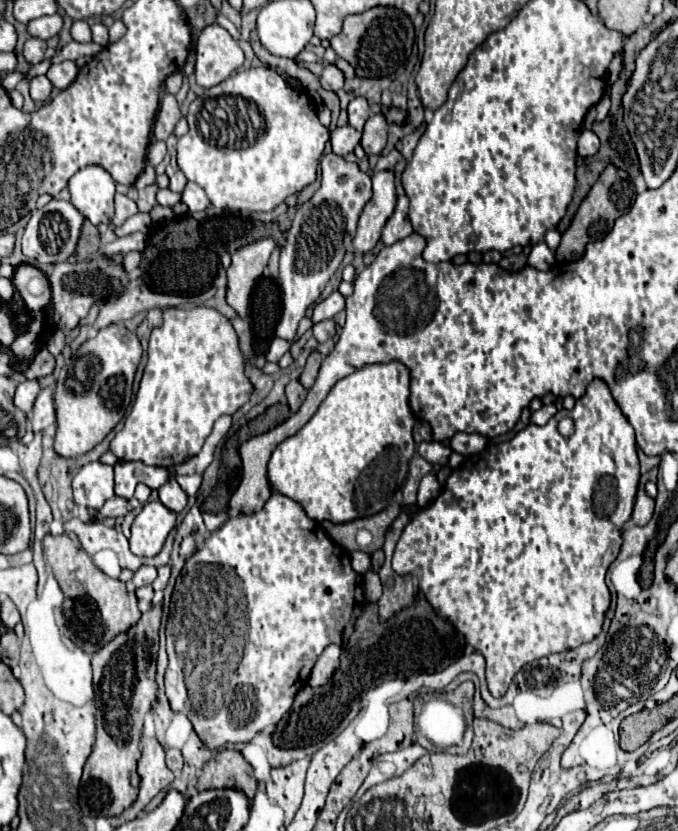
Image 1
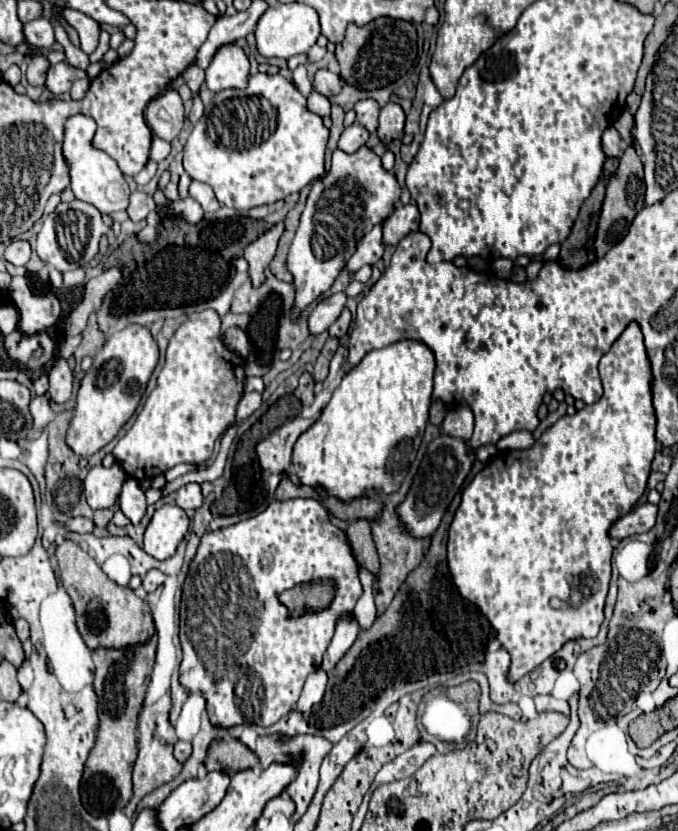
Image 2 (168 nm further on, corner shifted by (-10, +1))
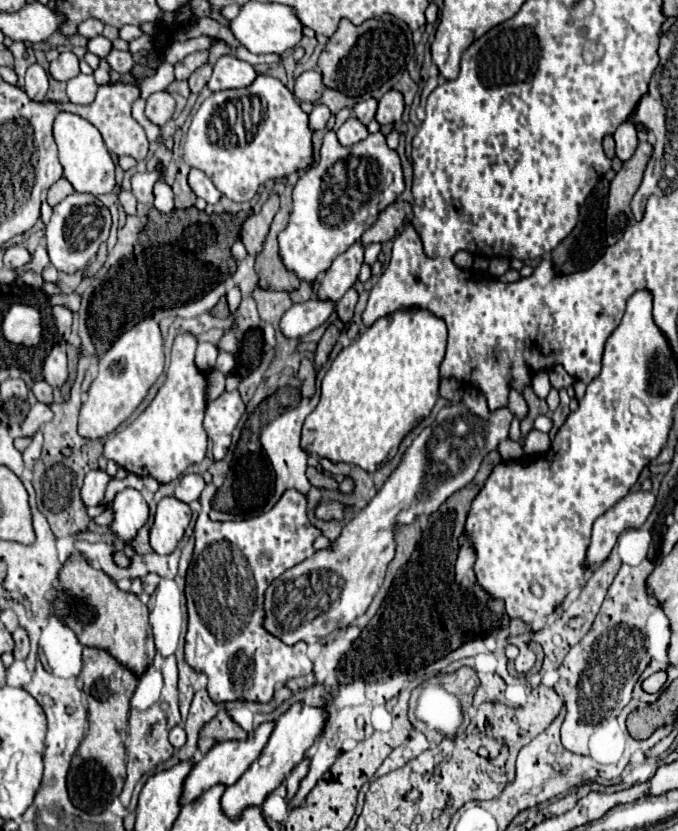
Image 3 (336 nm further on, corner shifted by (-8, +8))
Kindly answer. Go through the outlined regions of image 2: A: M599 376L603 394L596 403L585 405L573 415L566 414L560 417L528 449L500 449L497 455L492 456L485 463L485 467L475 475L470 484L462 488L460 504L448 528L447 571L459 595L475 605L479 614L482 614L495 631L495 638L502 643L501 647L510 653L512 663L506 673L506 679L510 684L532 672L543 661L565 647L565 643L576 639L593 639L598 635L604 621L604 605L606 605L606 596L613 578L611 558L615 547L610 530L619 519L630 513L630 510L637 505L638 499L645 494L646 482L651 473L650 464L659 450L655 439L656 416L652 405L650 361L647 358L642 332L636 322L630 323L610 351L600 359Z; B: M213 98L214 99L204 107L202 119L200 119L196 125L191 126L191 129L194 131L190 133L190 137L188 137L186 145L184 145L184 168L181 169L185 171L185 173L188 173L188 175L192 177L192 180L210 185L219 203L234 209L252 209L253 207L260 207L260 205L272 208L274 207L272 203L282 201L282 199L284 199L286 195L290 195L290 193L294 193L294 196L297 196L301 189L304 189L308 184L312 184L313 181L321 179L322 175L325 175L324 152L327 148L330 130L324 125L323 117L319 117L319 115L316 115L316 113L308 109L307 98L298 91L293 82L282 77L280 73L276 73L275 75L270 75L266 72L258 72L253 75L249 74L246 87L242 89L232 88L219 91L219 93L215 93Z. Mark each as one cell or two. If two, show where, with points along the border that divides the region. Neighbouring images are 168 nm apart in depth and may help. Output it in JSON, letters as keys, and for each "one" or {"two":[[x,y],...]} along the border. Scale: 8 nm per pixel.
{"A":"one","B":"one"}

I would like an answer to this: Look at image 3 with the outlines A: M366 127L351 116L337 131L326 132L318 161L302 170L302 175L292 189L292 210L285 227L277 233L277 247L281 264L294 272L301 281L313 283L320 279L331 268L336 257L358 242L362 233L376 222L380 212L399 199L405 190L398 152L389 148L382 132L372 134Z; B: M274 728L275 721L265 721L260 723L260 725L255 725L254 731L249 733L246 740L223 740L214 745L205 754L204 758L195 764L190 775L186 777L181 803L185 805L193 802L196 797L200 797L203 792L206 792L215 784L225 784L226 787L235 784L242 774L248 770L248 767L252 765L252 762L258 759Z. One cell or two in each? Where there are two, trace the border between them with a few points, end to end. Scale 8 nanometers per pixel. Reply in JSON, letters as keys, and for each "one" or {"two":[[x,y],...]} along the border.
{"A":{"two":[[335,131],[337,139],[347,146],[360,141],[371,133]]},"B":"one"}

